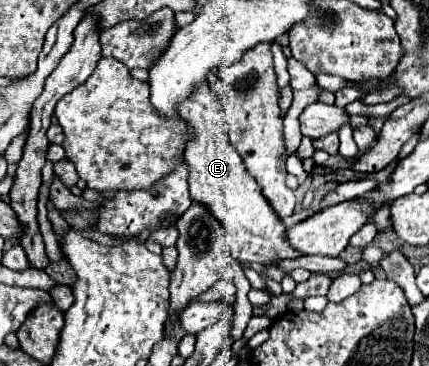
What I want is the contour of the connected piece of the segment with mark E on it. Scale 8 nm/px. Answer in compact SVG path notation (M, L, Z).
M207 82L201 84L201 88L197 88L197 92L193 92L185 104L181 104L179 116L185 118L197 134L191 138L185 150L191 200L209 208L209 212L221 222L233 258L243 262L259 262L263 266L273 266L285 258L299 258L301 252L297 252L285 240L287 228L283 226L281 218L273 212L269 202L265 202L261 186L249 174L235 148L229 144L225 108L219 96L211 92Z

